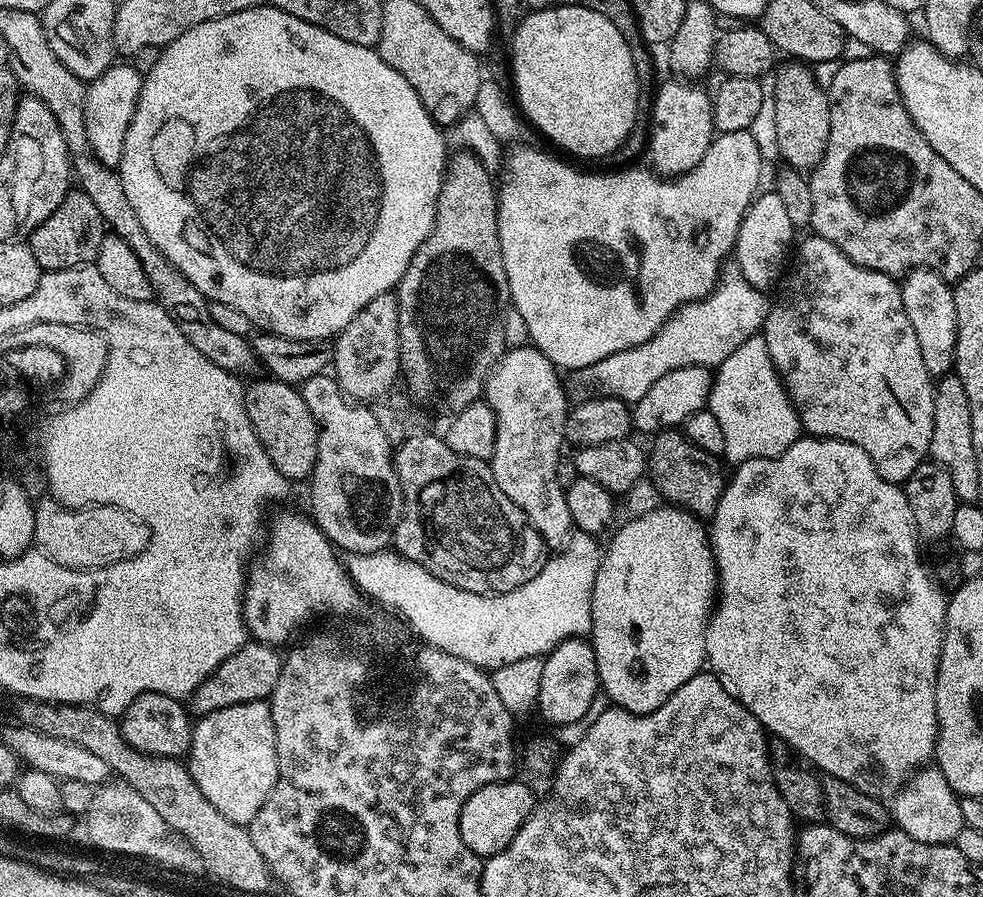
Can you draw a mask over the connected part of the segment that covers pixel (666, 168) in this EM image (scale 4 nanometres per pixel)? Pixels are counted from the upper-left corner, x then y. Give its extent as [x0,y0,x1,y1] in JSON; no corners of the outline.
[648,78,714,178]

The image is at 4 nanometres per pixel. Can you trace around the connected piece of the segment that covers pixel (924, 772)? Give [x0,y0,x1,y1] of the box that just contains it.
[890,766,965,844]

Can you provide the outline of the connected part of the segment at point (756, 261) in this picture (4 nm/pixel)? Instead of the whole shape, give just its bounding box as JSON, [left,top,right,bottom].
[734,190,794,290]

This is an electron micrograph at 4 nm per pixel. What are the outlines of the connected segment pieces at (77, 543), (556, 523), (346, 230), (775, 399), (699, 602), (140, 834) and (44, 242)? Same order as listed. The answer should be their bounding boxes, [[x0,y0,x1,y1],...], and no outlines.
[[35,498,152,571],[482,346,574,550],[118,2,446,342],[707,334,802,466],[590,506,718,716],[84,781,206,874],[28,188,106,271]]

